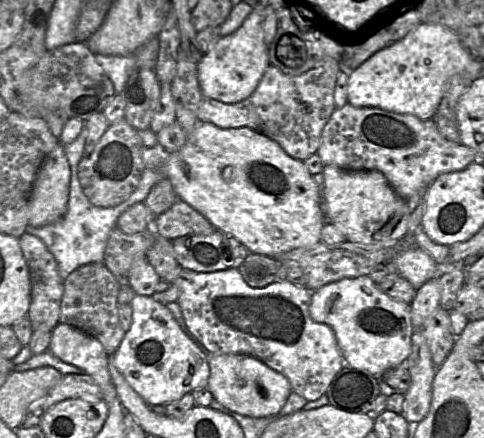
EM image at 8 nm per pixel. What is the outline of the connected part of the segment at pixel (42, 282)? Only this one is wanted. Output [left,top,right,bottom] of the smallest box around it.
[19,231,64,331]

